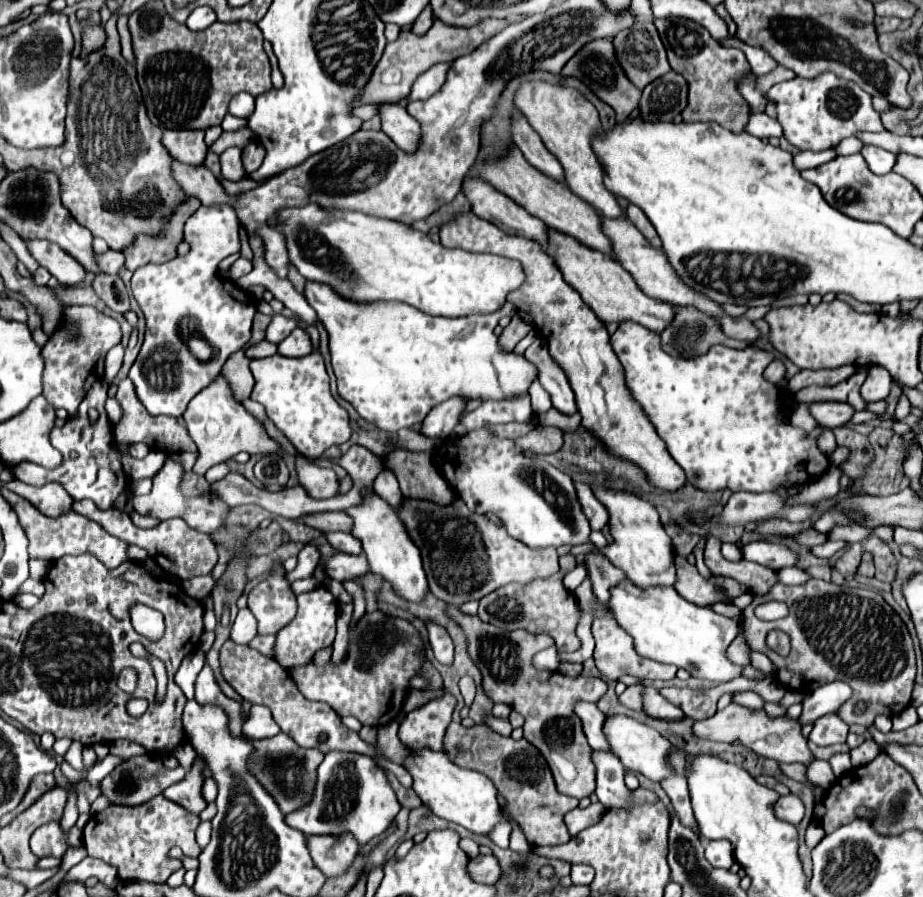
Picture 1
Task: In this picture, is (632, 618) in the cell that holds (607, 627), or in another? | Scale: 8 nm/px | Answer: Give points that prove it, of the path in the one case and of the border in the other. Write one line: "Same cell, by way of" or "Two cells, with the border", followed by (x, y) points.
Two cells, with the border (611, 615), (631, 635), (637, 653), (647, 657), (647, 659), (676, 665), (676, 668), (678, 668)

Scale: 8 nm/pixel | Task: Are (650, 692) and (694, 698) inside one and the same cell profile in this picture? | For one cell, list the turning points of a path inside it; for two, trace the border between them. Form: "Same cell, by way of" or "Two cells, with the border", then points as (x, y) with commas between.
Two cells, with the border (659, 687), (661, 695), (663, 695), (665, 699), (668, 699), (673, 705), (678, 705), (683, 710), (684, 716)

